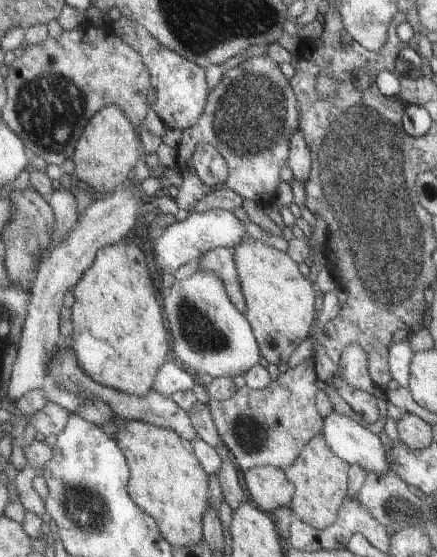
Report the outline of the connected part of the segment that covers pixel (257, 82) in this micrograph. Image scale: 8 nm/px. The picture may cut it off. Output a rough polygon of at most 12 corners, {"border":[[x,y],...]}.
{"border":[[280,64],[232,67],[183,130],[174,198],[209,190],[191,155],[211,144],[219,188],[267,206],[299,129]]}

